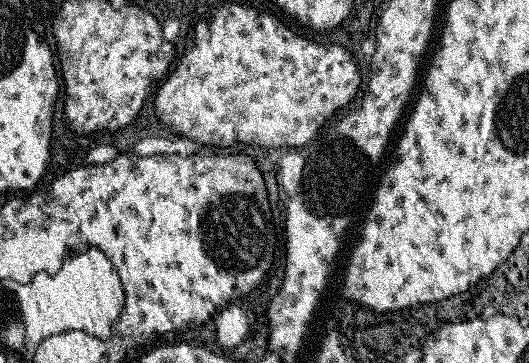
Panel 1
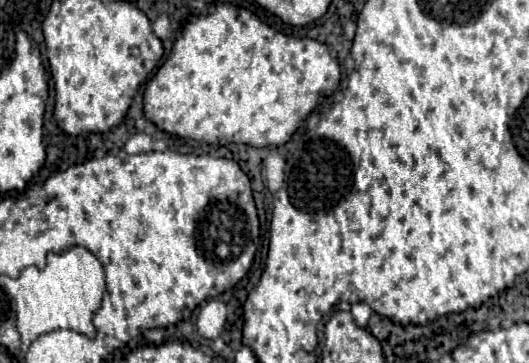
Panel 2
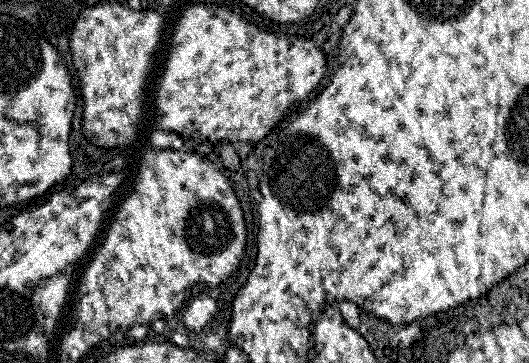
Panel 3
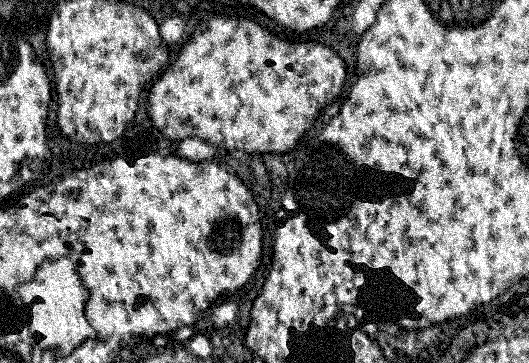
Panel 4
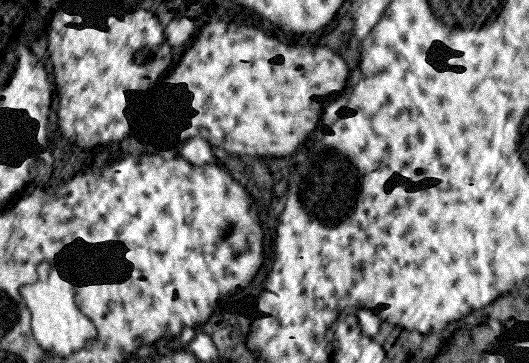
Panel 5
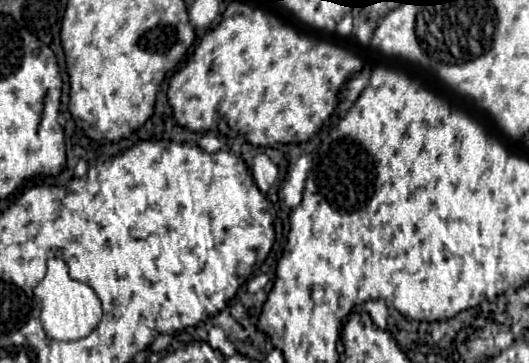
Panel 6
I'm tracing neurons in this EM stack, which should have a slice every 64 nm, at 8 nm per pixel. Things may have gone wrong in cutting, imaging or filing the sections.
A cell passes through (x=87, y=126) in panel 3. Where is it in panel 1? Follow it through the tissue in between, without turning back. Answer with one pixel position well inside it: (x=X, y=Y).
(x=111, y=58)

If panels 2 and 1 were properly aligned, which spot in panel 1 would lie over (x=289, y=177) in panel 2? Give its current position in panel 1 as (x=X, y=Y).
(x=310, y=184)

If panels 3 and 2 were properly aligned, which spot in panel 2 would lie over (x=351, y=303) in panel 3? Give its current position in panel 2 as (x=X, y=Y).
(x=364, y=307)

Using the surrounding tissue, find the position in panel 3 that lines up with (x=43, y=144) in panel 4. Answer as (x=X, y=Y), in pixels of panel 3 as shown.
(x=68, y=152)

